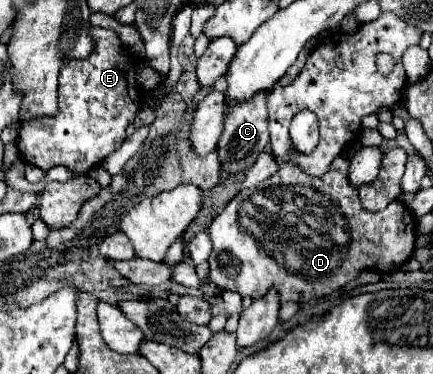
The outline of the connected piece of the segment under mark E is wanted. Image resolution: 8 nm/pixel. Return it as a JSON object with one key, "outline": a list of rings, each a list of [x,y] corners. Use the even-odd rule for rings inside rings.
{"outline":[[[92,28],[92,36],[96,38],[96,50],[84,58],[64,66],[60,72],[60,88],[58,88],[58,106],[60,112],[56,116],[38,118],[32,122],[22,124],[18,136],[18,150],[24,162],[38,166],[40,170],[48,172],[54,166],[66,166],[76,174],[88,174],[90,168],[100,164],[108,154],[112,154],[124,140],[126,128],[134,122],[136,112],[140,108],[140,88],[136,84],[136,64],[128,52],[120,46],[120,38],[104,28]]]}

